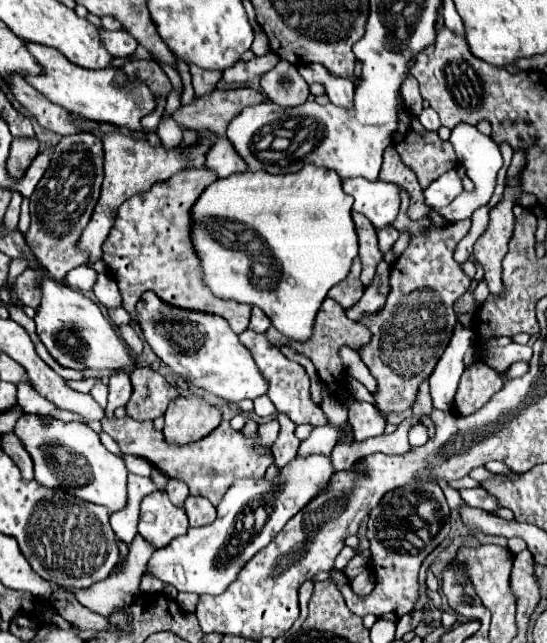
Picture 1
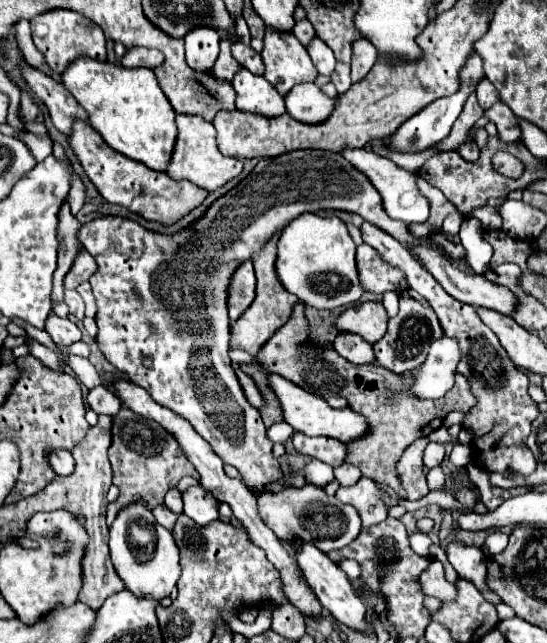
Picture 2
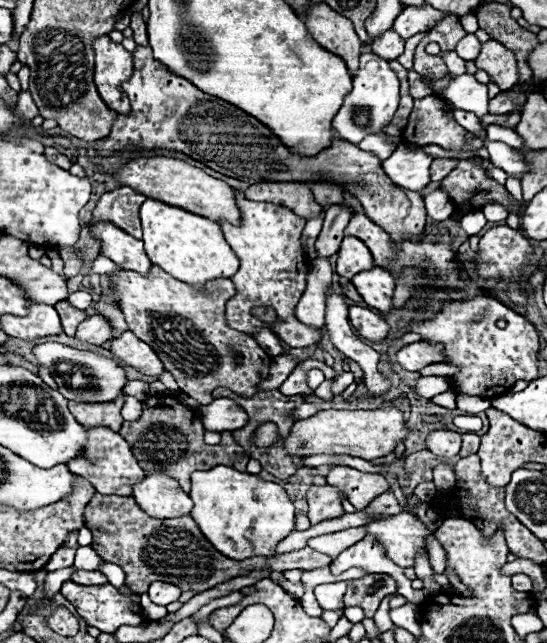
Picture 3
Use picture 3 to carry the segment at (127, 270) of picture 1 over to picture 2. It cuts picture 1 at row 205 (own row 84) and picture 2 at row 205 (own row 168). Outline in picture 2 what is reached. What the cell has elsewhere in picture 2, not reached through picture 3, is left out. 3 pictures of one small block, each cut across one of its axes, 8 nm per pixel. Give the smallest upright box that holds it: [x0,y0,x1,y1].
[80,150,516,494]

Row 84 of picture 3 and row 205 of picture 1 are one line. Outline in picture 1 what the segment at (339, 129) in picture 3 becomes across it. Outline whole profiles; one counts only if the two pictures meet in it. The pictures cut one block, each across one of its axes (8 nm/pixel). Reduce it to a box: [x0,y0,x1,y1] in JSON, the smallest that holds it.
[342,178,400,228]

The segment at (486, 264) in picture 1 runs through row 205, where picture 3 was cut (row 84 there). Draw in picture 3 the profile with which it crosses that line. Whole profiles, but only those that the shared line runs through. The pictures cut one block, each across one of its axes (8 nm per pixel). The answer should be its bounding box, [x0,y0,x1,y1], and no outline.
[474,40,520,90]

